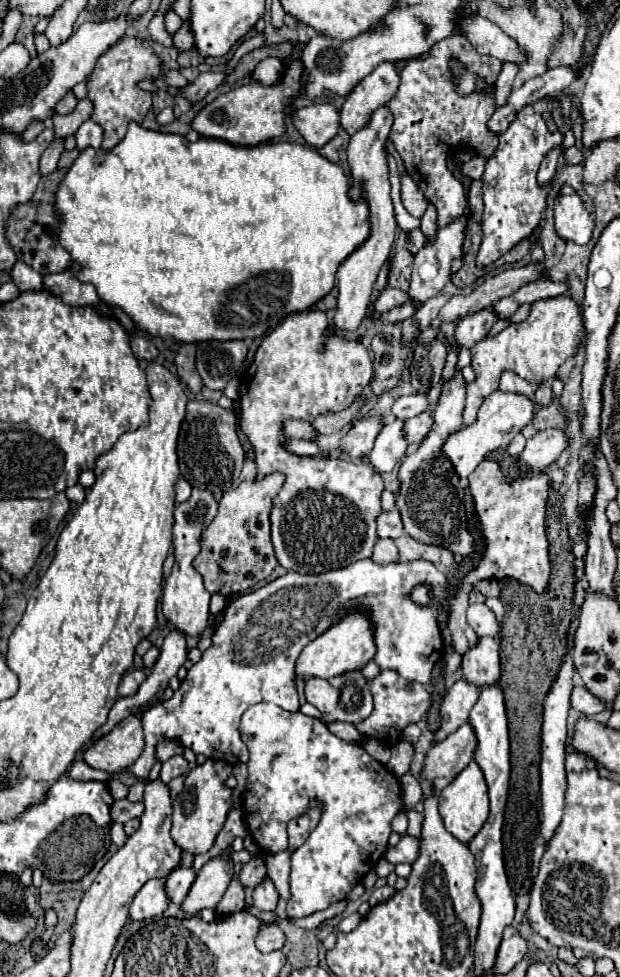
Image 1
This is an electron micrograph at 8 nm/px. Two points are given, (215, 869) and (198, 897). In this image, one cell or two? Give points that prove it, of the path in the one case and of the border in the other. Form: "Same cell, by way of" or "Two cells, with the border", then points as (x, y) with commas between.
Same cell, by way of (212, 885)

